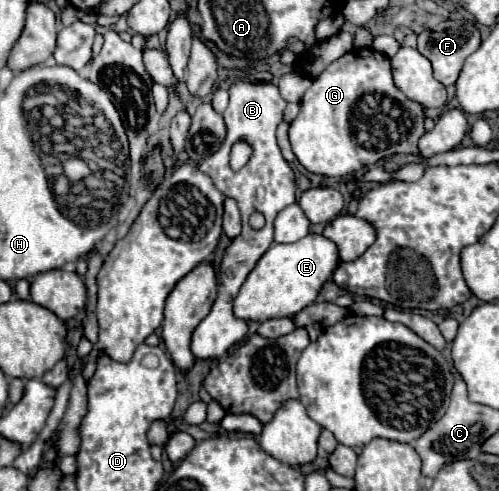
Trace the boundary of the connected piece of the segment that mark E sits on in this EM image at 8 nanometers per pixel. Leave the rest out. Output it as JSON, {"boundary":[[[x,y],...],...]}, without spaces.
{"boundary":[[[308,234],[306,238],[292,242],[292,244],[272,244],[264,256],[258,260],[254,270],[248,274],[246,282],[242,284],[236,300],[234,300],[234,316],[240,320],[254,320],[254,322],[266,322],[270,318],[284,318],[284,316],[296,316],[302,308],[310,306],[322,284],[330,278],[334,268],[338,266],[338,250],[332,240],[326,240],[322,234]]]}

